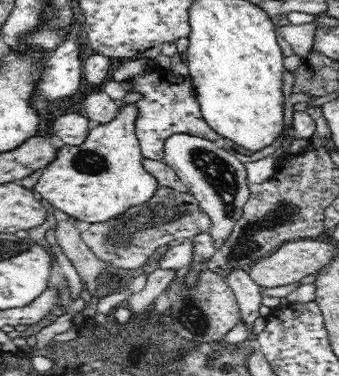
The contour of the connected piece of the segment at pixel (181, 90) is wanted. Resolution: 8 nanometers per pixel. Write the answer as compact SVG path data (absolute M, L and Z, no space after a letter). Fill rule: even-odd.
M155 65L151 66L145 74L135 75L130 79L129 84L126 84L126 81L123 84L128 87L128 92L139 92L143 96L134 102L134 106L139 111L135 120L135 128L144 158L164 161L166 141L175 134L187 134L207 141L222 141L222 136L203 119L189 76L177 76L171 70Z

